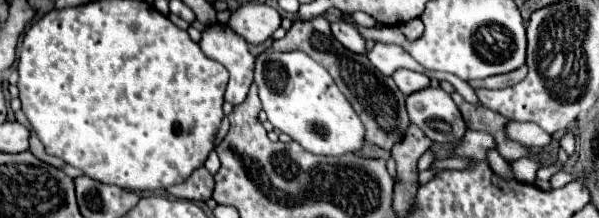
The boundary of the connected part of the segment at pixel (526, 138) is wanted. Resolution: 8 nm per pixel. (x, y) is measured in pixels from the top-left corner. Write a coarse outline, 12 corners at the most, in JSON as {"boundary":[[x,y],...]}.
{"boundary":[[535,123],[507,127],[507,135],[527,147],[547,147],[551,135]]}

